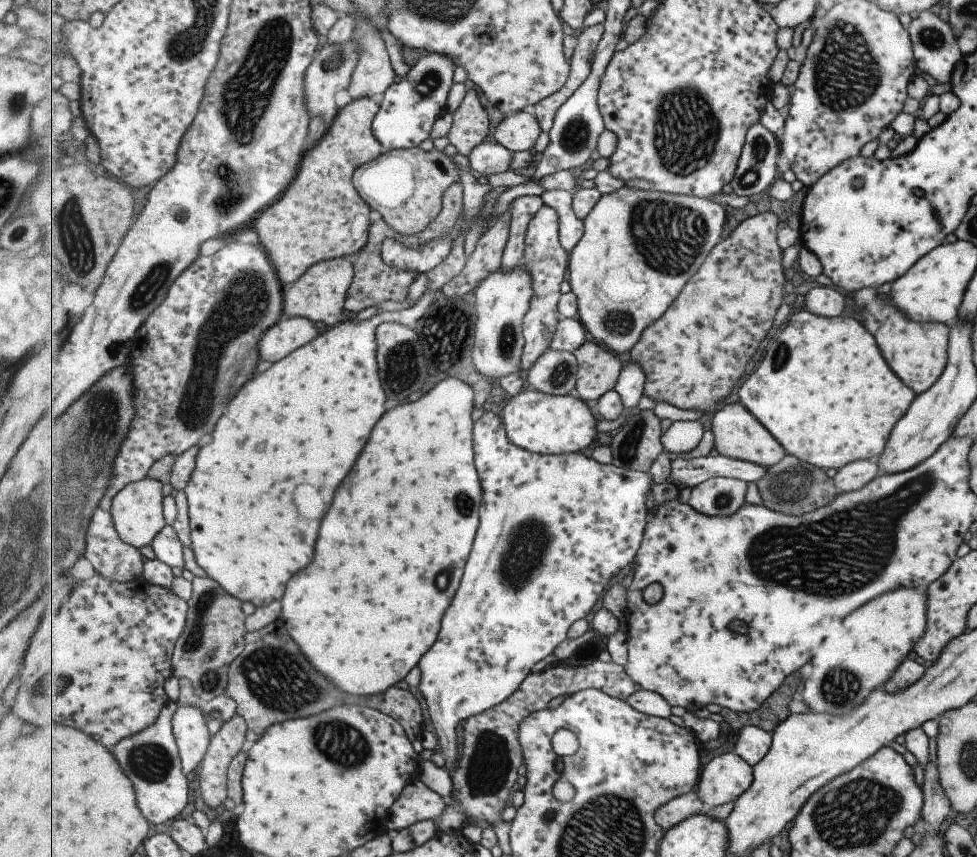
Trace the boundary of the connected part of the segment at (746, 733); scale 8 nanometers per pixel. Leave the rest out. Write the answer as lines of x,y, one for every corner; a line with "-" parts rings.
749,726
749,728
743,728
743,732
739,734
735,753
755,767
768,757
769,750
772,750
772,743
771,733
757,726

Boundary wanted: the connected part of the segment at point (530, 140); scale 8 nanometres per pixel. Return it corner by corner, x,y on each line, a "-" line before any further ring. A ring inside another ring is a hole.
520,111
507,116
506,120
496,127
494,138
498,144
513,152
532,152
541,132
540,122
536,116

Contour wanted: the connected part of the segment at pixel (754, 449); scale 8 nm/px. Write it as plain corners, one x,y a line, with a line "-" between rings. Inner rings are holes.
740,402
725,405
717,411
713,416
712,430
715,434
716,450
719,455
728,458
753,462
769,469
781,463
787,454
785,448
773,437
772,432

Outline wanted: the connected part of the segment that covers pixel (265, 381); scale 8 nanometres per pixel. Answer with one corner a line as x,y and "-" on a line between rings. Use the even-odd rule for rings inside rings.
467,234
454,238
454,248
450,256
435,270
427,272
431,284
427,294
423,294
422,298
414,303
409,308
401,309
393,312
382,312
375,315
370,320
355,320
345,321
338,326
331,327
324,334
315,338
313,342
309,342
300,350
295,350
289,357
283,358
280,362
275,363
261,374
259,380
247,384
241,390
241,394
237,398
233,398
233,402
229,404
229,410
225,414
225,418
221,418
221,422
217,424
217,430
213,432
213,444
207,446
207,441
204,442
200,449
200,454
197,458
196,469
192,472
192,477
185,487
185,494
188,494
188,501
190,504
190,518
192,526
192,546
191,550
195,554
197,563
206,574
215,579
221,586
224,586
229,594
234,597
240,598
243,602
250,602
255,607
262,607
271,604
273,601
281,601
285,596
287,583
295,572
301,572
305,566
309,566
309,562
313,562
315,558
315,542
319,538
319,528
323,522
323,516
329,512
331,504
333,504
333,496
337,492
337,488
343,484
343,480
349,476
349,472
353,470
359,454
363,452
375,424
379,422
379,418
387,412
385,404
387,404
388,396
384,390
384,384
381,381
380,367
378,360
379,344
375,338
375,330
383,322
393,322
395,324
403,324
405,326
415,326
416,322
423,316
423,314
435,302
435,292
443,290
445,284
449,284
453,278
457,278
465,269
469,256
466,254

